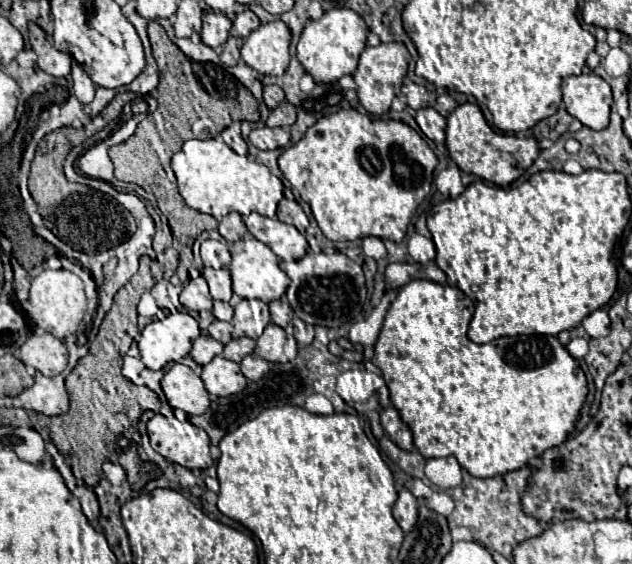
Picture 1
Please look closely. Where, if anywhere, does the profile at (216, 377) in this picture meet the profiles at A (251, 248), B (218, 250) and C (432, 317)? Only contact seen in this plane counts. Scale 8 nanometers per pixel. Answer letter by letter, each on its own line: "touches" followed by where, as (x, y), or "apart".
A: apart
B: apart
C: apart

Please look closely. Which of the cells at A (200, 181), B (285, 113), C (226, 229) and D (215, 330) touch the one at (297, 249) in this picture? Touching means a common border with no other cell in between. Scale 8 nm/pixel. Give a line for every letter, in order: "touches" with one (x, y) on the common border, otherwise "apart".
A: touches (260, 214)
B: apart
C: touches (245, 225)
D: apart

